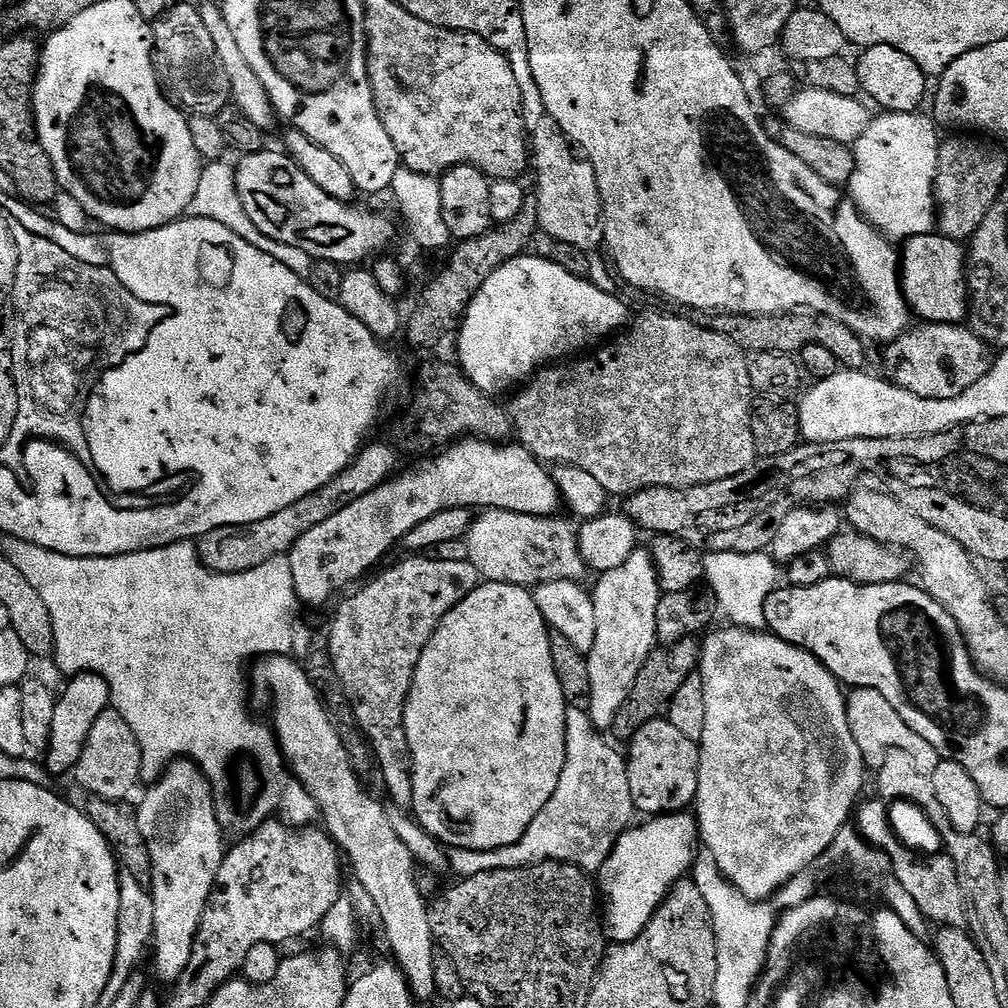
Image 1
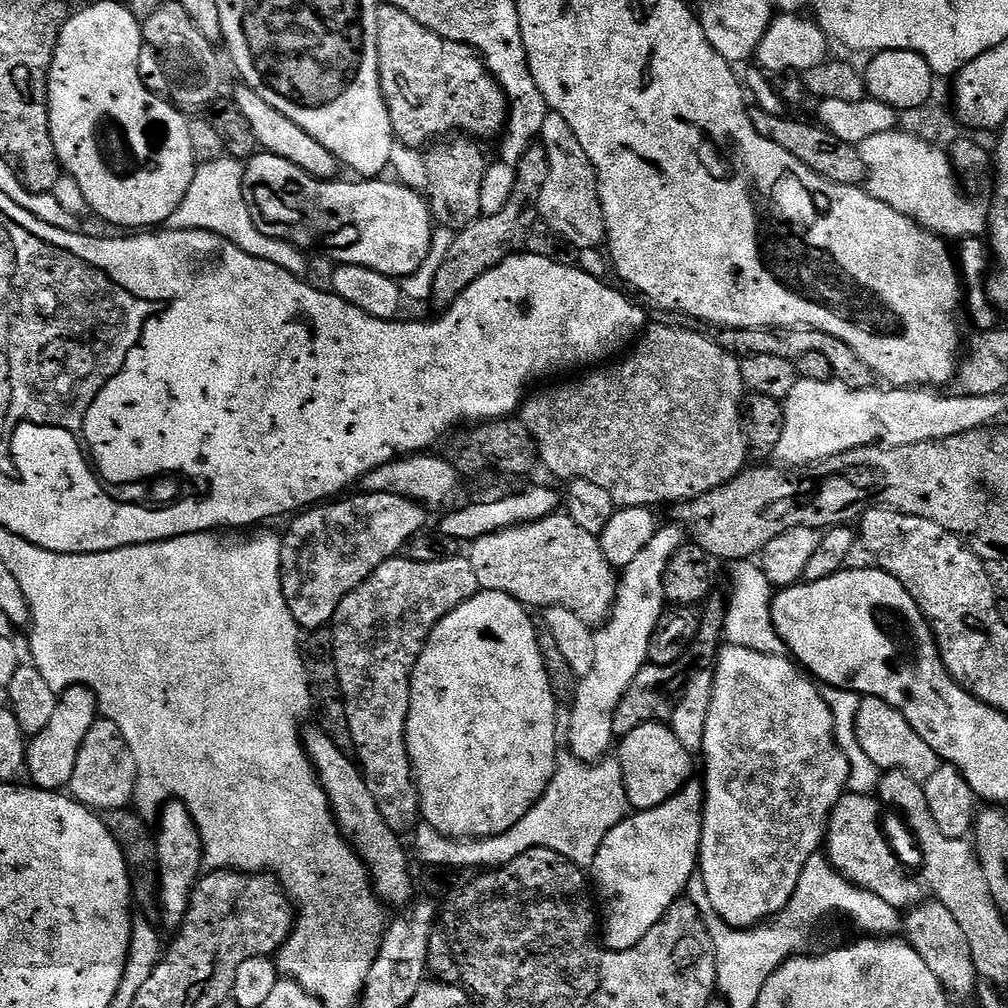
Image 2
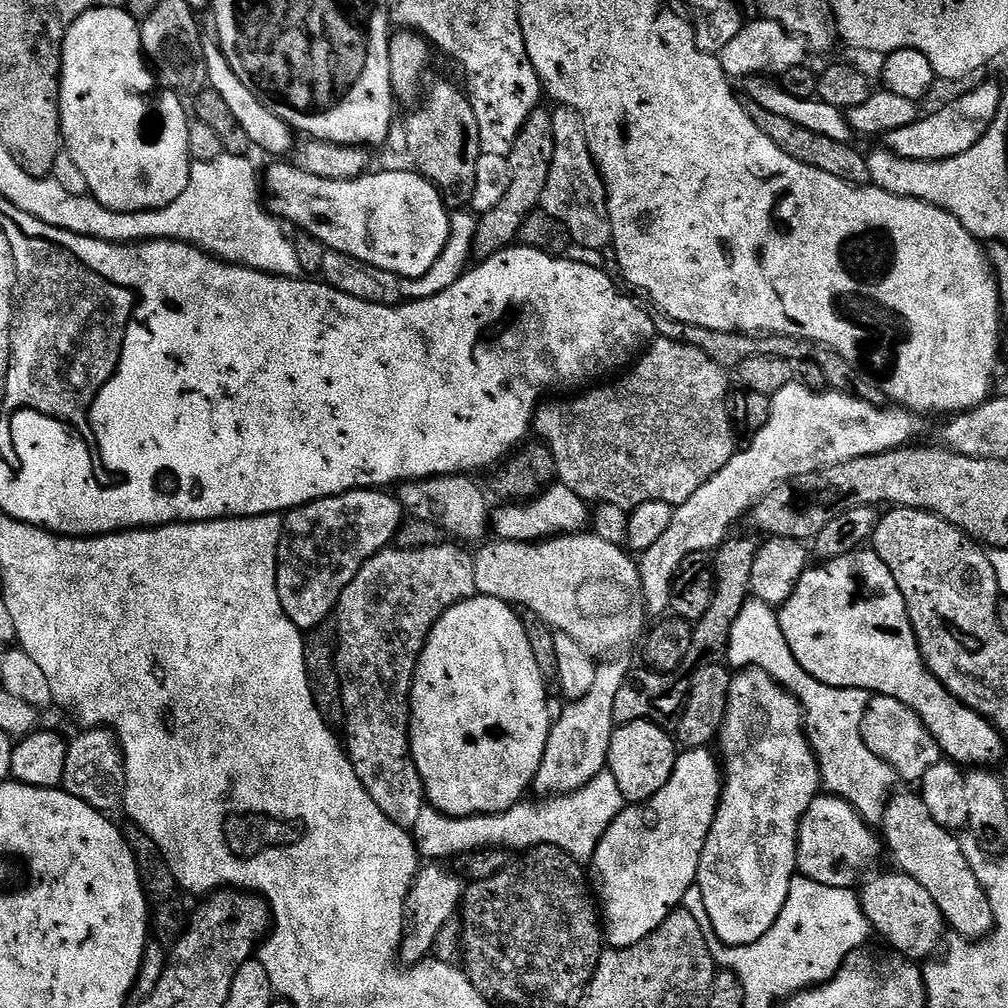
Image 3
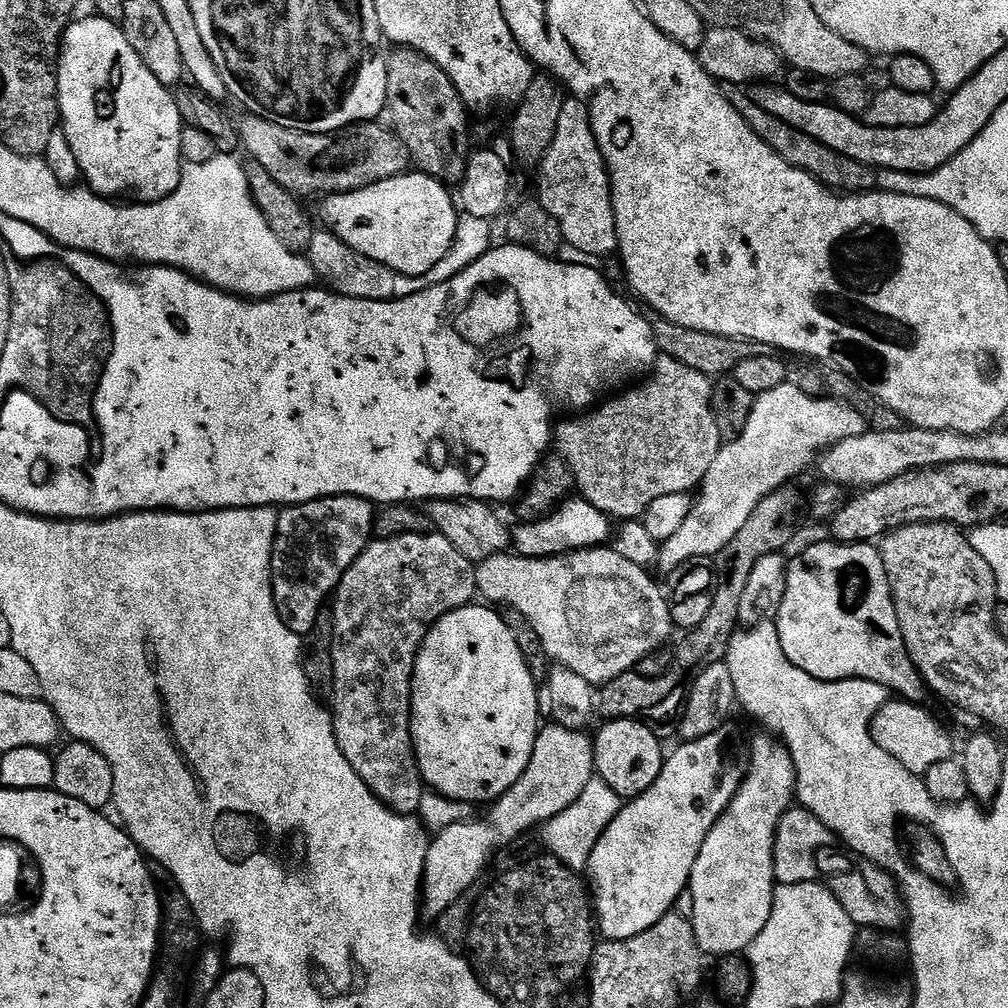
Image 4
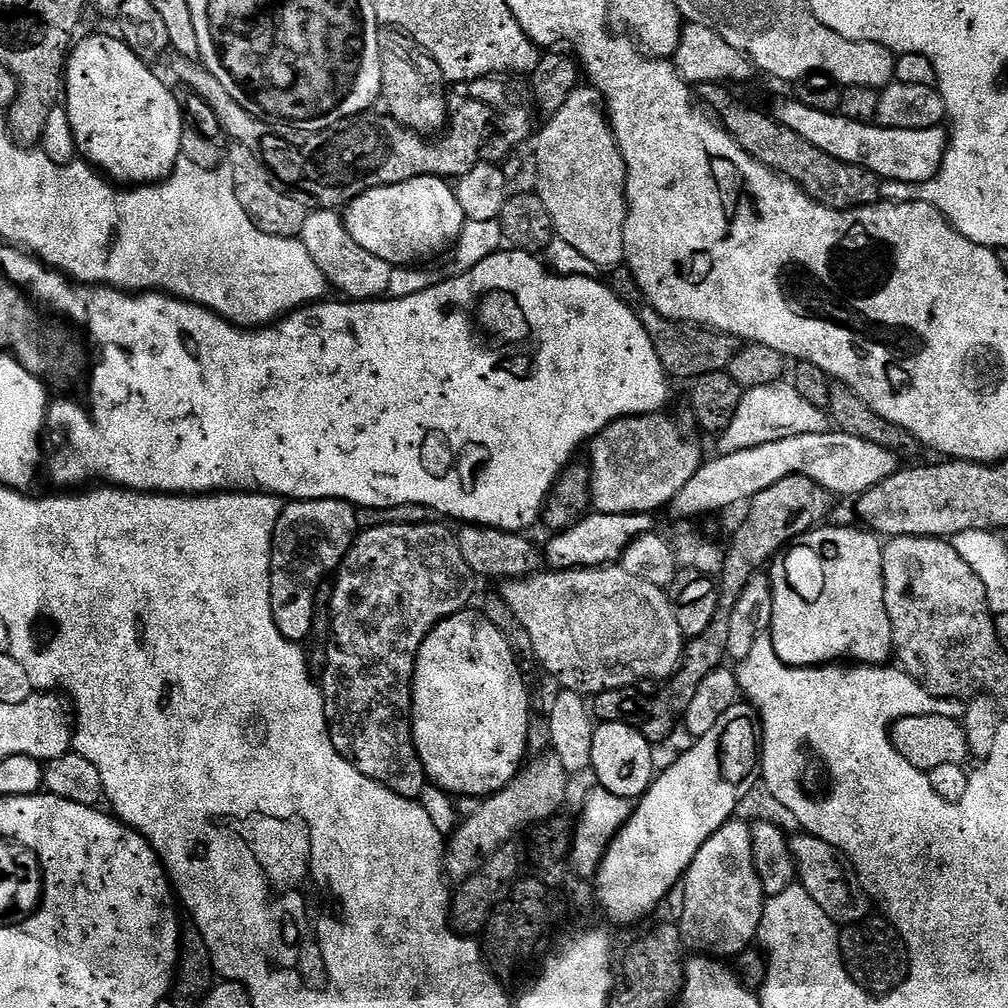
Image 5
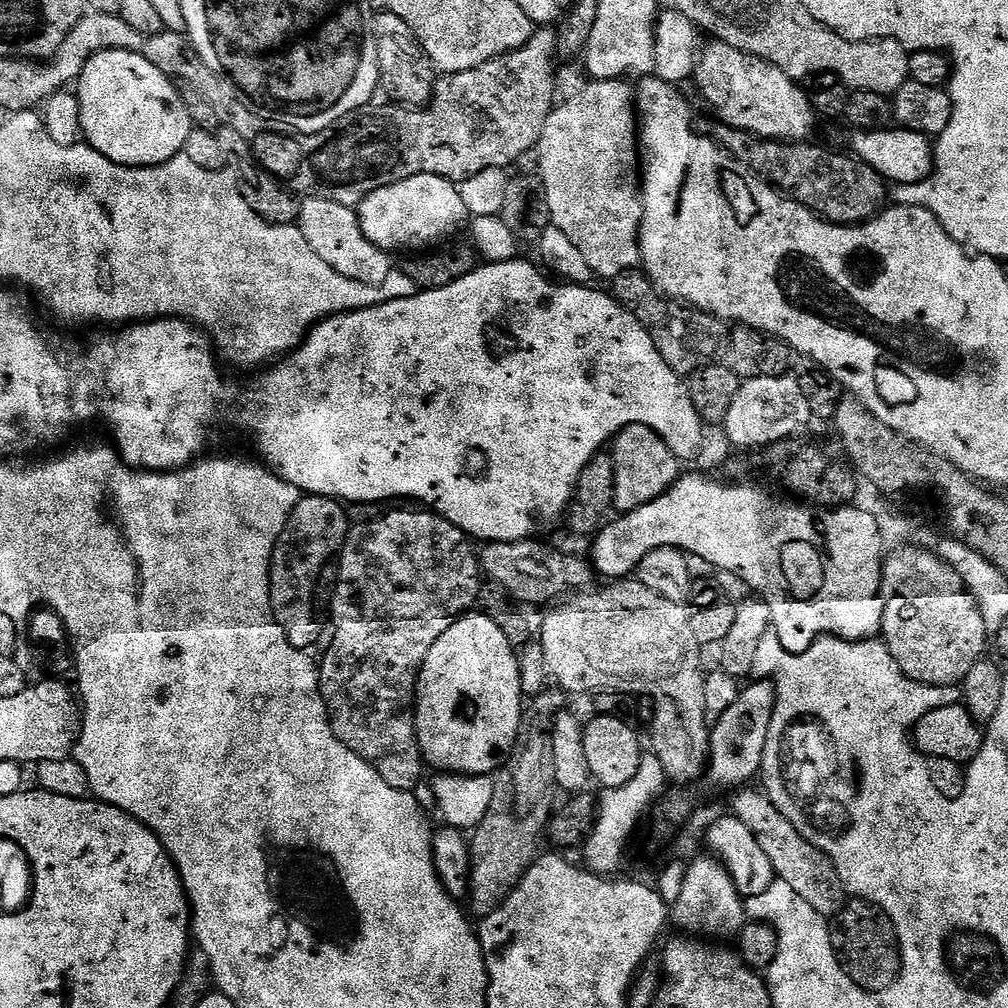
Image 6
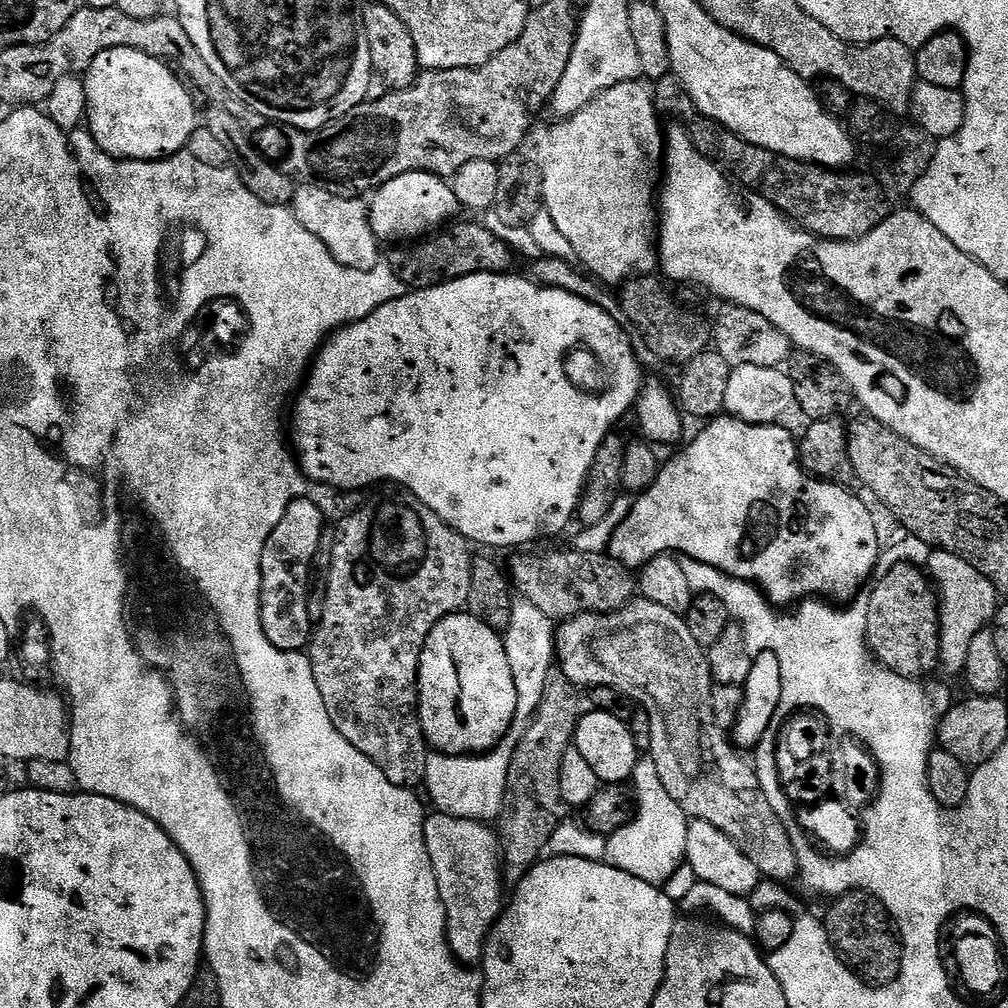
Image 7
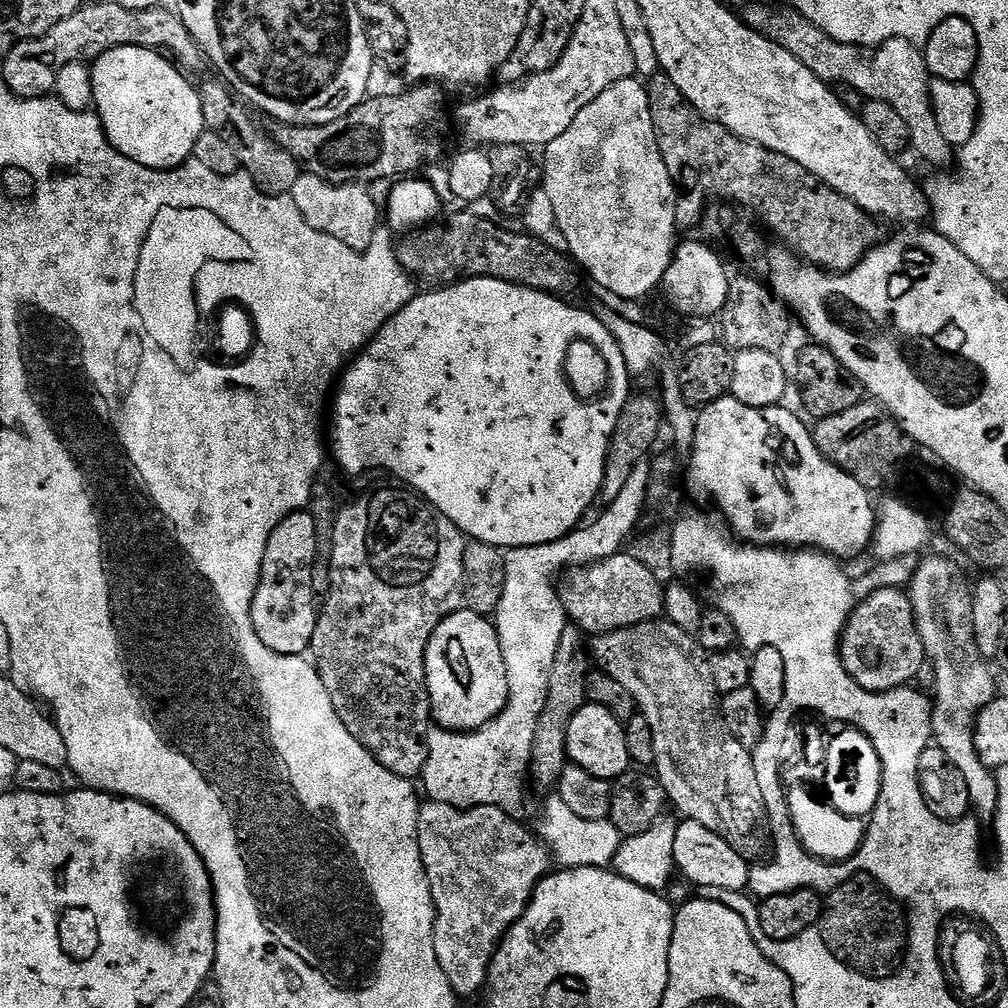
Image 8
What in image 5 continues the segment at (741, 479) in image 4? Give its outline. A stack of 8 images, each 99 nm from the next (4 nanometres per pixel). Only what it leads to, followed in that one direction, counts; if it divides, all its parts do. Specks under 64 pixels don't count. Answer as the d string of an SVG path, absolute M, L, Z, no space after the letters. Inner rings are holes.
M788 382L758 386L747 389L740 400L738 410L734 414L734 422L724 432L719 433L719 451L737 452L754 446L762 446L766 442L778 442L782 438L790 438L798 434L818 434L830 428L830 416L825 409L810 406L802 394Z

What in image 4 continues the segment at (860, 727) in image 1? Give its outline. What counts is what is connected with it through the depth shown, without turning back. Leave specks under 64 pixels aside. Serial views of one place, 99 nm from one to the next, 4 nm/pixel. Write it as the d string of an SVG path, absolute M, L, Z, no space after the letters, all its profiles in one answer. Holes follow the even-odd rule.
M889 699L880 707L878 714L874 714L871 730L874 742L878 742L878 746L890 754L890 758L898 758L906 770L922 778L930 766L953 759L954 748L952 752L951 734L926 709L920 707L924 706L911 700Z

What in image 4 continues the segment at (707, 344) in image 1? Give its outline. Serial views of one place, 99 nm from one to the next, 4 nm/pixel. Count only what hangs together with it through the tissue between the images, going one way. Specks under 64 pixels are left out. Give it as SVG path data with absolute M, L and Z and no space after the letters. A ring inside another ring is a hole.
M661 355L647 380L648 384L642 382L621 391L615 398L605 399L579 418L565 419L568 421L554 432L555 451L570 466L576 479L576 492L583 500L620 522L643 517L650 502L657 498L699 489L722 447L718 422L714 422L712 409L713 381L706 374L690 370L690 366L682 366L682 362L673 356Z

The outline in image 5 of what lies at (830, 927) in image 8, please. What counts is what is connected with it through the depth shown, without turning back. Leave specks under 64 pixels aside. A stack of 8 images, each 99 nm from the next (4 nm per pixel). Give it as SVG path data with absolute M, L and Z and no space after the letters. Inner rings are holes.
M870 914L865 920L856 920L852 924L845 924L839 929L840 956L844 959L844 969L850 974L850 978L859 988L873 994L887 994L899 988L908 976L908 948L900 932L891 920L883 915Z

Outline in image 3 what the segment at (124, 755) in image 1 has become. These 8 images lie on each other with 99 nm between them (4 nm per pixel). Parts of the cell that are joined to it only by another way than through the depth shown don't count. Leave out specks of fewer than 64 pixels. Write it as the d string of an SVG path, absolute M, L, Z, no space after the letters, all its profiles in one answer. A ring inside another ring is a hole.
M88 728L81 736L71 737L64 766L63 791L101 812L119 809L124 798L124 756L115 735L106 728Z

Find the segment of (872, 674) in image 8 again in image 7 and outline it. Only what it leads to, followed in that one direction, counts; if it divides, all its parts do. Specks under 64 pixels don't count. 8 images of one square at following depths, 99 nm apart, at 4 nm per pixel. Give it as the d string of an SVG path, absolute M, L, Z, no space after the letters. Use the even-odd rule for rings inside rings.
M913 564L894 566L894 570L883 573L879 579L872 597L866 600L868 650L879 663L899 676L923 677L923 672L928 672L931 668L935 669L940 659L940 609L937 593L929 577L921 569L915 568Z

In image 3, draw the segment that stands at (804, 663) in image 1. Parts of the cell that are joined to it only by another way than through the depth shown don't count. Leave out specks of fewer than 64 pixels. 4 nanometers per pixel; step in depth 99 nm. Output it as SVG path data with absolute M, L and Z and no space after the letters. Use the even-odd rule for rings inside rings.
M746 668L737 671L732 677L732 684L728 690L728 705L724 714L724 724L720 728L718 737L718 756L722 761L722 791L720 793L720 805L716 807L716 817L712 823L712 828L708 832L708 837L704 843L704 849L700 855L700 865L696 871L696 884L702 890L702 898L699 903L704 907L704 912L708 915L706 919L707 927L711 935L720 939L721 945L730 948L741 948L747 944L753 944L762 939L774 926L778 914L782 914L782 906L792 890L792 882L797 875L796 870L796 831L800 829L800 819L803 818L810 802L821 795L822 785L820 782L820 767L816 761L812 747L808 744L808 738L804 735L804 714L800 706L800 701L792 693L786 691L779 682L770 674L766 674L761 668Z

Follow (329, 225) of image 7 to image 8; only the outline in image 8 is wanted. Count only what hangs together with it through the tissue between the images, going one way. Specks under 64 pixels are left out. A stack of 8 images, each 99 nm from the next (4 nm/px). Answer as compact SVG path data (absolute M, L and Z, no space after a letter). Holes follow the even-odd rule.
M302 174L298 182L294 182L290 195L302 218L314 226L314 230L330 234L330 238L338 238L338 242L342 242L342 246L350 246L350 250L364 252L372 245L382 220L381 209L380 212L376 209L376 200L368 191L362 184L331 184L317 176Z

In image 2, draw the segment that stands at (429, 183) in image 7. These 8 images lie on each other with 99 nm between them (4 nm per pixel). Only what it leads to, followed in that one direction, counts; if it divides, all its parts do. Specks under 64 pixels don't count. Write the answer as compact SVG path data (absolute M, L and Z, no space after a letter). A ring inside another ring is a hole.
M261 151L244 164L244 197L246 198L246 206L250 210L250 218L254 218L254 226L258 230L262 230L262 234L266 234L275 240L284 240L287 244L294 244L301 250L316 248L312 250L330 257L337 265L366 266L393 278L403 278L414 274L414 270L418 270L418 266L422 266L422 262L426 262L426 254L430 254L432 233L434 231L432 209L428 207L427 199L419 191L392 180L391 184L390 181L384 179L388 178L360 178L355 181L357 184L347 184L344 178L315 180L310 174L306 174L306 170L294 166L294 162L286 162L286 158L278 158L274 154Z

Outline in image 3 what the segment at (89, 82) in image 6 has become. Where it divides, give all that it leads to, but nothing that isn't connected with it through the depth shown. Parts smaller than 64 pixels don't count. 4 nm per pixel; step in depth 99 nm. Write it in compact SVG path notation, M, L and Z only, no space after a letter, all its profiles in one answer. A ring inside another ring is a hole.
M93 6L65 32L64 59L60 62L62 144L67 156L74 158L78 170L82 170L92 199L115 212L149 212L165 208L190 182L194 161L188 149L190 116L186 104L180 101L183 99L177 93L152 92L157 84L157 77L146 63L137 17L131 16L123 7Z

